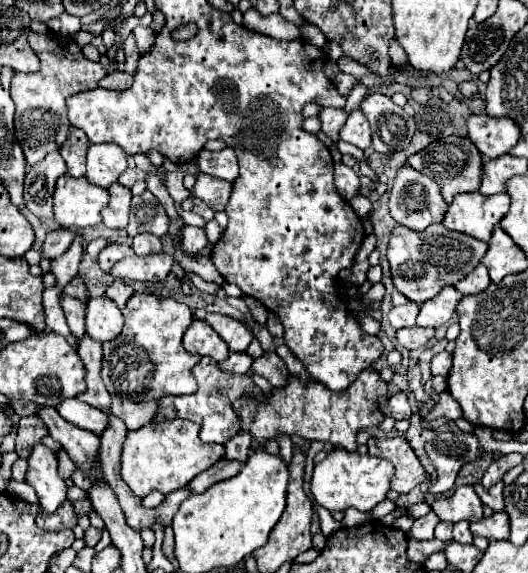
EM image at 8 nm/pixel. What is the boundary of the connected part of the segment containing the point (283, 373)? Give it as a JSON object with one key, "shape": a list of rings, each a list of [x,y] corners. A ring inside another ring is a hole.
{"shape":[[[264,353],[252,363],[252,371],[266,377],[272,385],[284,387],[284,379],[288,377],[288,369],[284,361],[276,353]]]}

